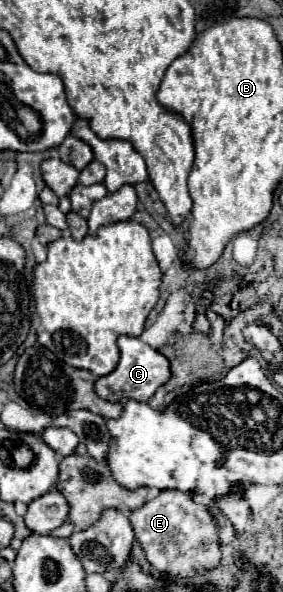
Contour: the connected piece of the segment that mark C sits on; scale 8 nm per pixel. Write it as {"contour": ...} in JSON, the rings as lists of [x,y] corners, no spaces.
{"contour":[[[120,335],[118,337],[118,347],[120,347],[120,363],[110,375],[100,377],[94,383],[96,393],[106,401],[120,401],[120,403],[128,401],[128,399],[148,401],[158,391],[158,387],[162,387],[172,377],[170,361],[160,351],[152,349],[150,345],[146,345],[138,337]]]}

